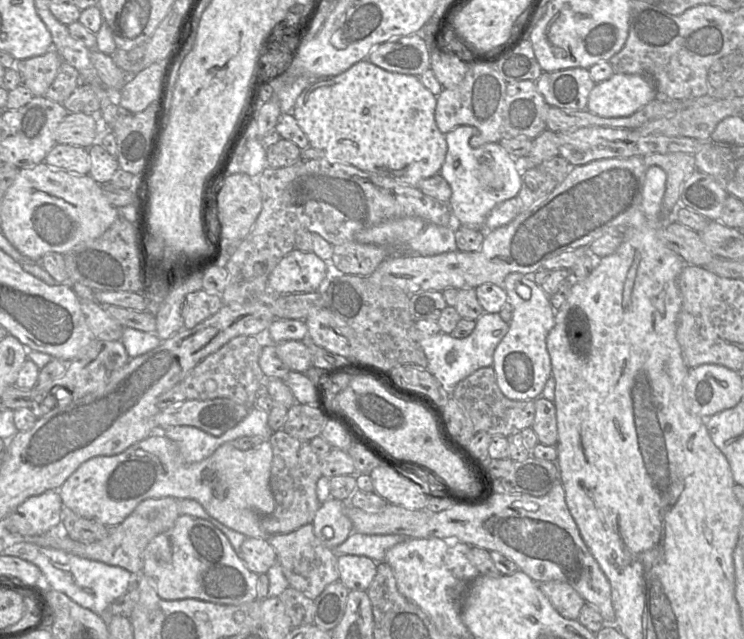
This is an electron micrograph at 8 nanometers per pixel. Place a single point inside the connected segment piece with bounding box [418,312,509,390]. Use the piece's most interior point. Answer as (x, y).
(450, 360)

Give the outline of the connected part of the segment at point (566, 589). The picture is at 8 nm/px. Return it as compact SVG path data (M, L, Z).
M548 581L539 584L555 610L564 618L578 620L585 600L570 585L559 581Z

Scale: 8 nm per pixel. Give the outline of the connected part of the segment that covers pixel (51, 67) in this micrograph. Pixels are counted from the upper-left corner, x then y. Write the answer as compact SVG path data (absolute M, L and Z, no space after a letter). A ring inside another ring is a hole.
M54 48L44 55L17 61L15 68L20 84L28 88L33 96L44 96L56 78L62 61Z

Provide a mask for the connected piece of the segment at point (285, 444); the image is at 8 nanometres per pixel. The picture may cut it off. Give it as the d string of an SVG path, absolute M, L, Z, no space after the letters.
M283 429L274 432L269 442L273 450L270 488L275 509L271 514L261 517L260 525L267 535L285 534L312 523L321 505L316 493L317 481L322 476L320 458L309 441L294 438Z

